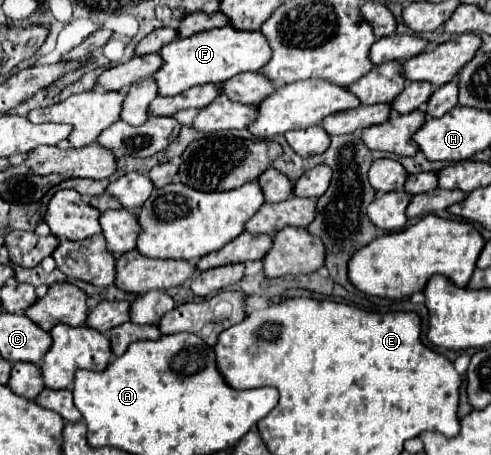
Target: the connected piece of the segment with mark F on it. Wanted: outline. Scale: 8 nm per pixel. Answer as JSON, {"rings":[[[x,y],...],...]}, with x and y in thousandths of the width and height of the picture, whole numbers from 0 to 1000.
{"rings":[[[468,57],[358,84],[326,110],[330,145],[314,158],[322,211],[358,211],[403,185],[452,185],[489,158],[525,158],[550,132],[550,101],[530,70],[485,70]]]}

